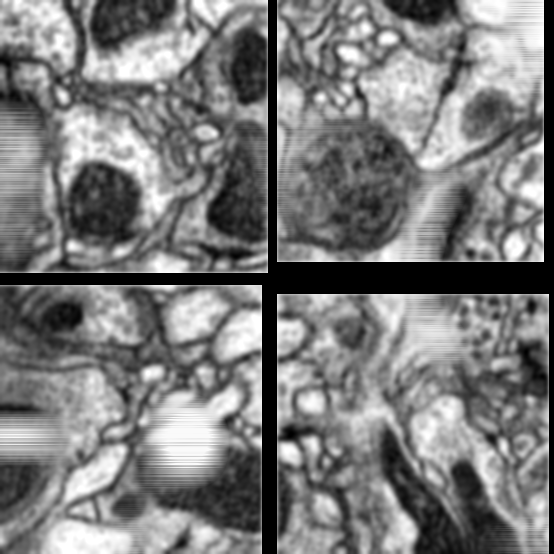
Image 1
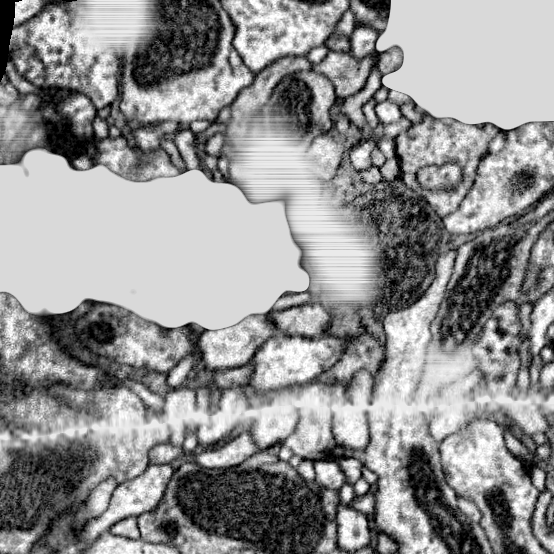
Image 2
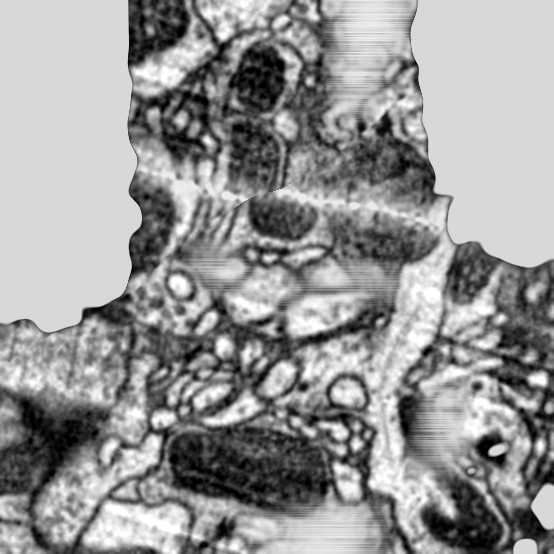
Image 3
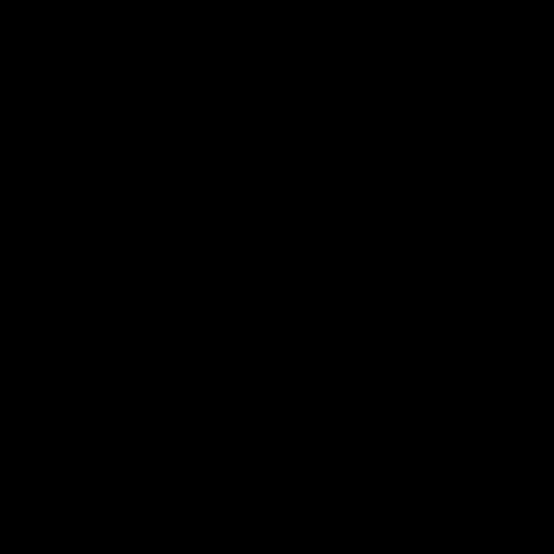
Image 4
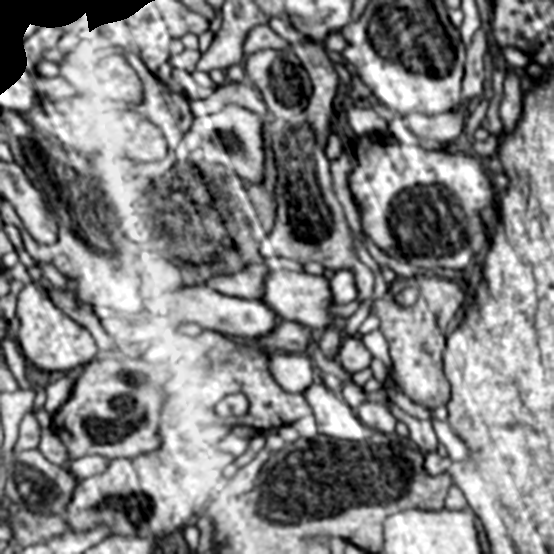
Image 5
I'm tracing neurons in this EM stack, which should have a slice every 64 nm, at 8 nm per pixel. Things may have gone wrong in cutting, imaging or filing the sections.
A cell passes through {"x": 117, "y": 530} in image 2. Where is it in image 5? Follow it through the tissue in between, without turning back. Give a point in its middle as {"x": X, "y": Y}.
{"x": 454, "y": 500}

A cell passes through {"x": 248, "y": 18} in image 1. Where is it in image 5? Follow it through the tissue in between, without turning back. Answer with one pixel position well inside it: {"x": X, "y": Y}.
{"x": 310, "y": 225}

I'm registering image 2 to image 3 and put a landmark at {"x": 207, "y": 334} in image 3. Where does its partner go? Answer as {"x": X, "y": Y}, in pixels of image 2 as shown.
{"x": 190, "y": 374}

